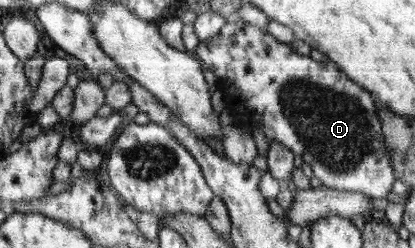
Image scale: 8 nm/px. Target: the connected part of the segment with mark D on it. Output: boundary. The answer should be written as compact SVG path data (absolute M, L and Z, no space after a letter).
M236 17L216 36L200 42L194 52L204 67L219 79L229 104L237 102L250 112L255 124L263 126L267 142L280 140L285 144L296 155L297 161L310 166L322 187L362 193L372 199L384 198L396 175L384 145L380 117L374 112L372 95L349 78L346 78L346 84L336 84L338 67L334 62L314 62L309 56L300 56L294 51L290 43L281 43L266 29Z

